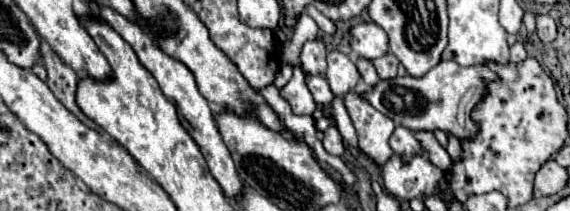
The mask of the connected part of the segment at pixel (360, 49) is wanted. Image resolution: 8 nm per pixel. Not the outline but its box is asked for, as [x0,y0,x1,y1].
[348,23,388,61]

